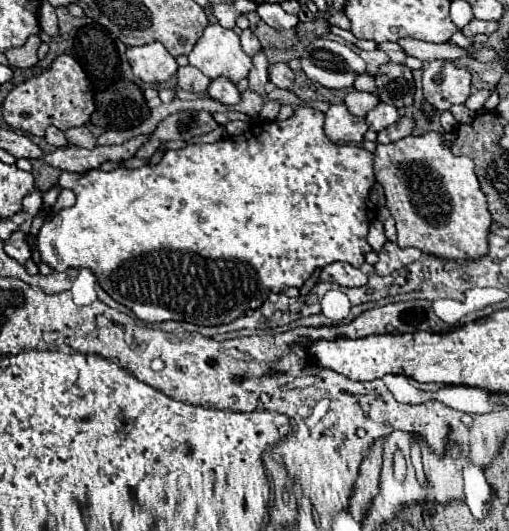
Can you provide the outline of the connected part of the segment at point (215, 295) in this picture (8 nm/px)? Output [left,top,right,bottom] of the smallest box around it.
[29,105,375,325]

